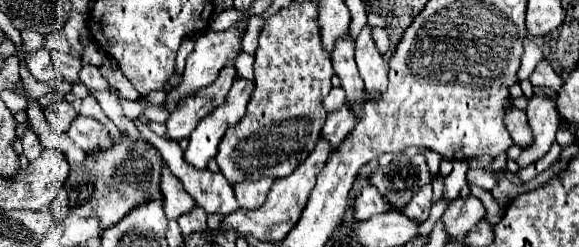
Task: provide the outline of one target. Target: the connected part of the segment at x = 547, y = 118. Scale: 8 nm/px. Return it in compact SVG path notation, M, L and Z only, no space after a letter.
M534 93L528 99L526 115L528 115L528 123L532 127L532 133L534 133L534 145L524 149L520 153L520 157L516 159L520 169L534 163L550 149L550 145L554 143L554 135L560 127L560 115L556 113L554 99L544 93Z

